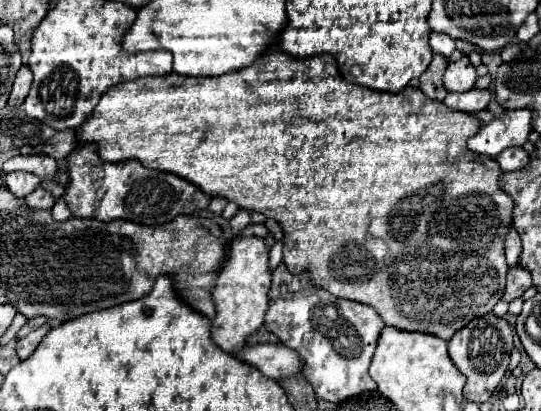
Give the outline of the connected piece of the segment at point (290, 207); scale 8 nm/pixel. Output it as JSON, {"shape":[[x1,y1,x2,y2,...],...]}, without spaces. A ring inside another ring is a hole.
{"shape":[[271,49,271,51,265,51,261,53,255,63,251,63,249,67,243,67,239,71,231,71,231,73,225,73,225,75,219,75,219,77,185,77,185,75,177,75,177,73,169,73,165,77,139,77,135,81,125,81,121,85,113,85,109,87,99,105,95,107,95,111,91,113,91,117,85,121,85,125,79,127,77,131,77,137,81,143,95,143,97,149,99,149,99,157,105,159,105,161,127,161,127,159,141,159,141,163,145,167,157,167,161,171,171,171,175,175,183,175,183,179,189,179,191,183,195,183,201,191,205,191,207,195,215,197,215,195,223,195,227,197,229,201,237,203,241,209,247,209,247,211,259,211,263,213,265,217,271,217,275,219,277,223,281,223,283,227,283,233,285,233,285,247,283,247,283,261,287,265,289,271,309,271,311,273,311,279,319,285,319,287,325,287,329,293,333,293,335,297,341,297,341,299,349,299,349,301,359,301,359,303,365,303,365,305,371,305,381,317,383,317,383,323,385,325,393,325,397,329,403,329,403,331,423,331,423,333,431,333,431,335,439,335,441,339,451,339,451,335,455,335,461,327,465,327,469,321,485,315,485,313,491,313,493,307,497,305,497,301,503,297,503,291,505,291,505,275,507,275,507,263,505,263,505,239,507,239,507,233,509,229,513,227,513,199,511,195,507,195,501,187,499,187,499,177,501,177,501,169,499,169,499,163,491,157,485,157,485,155,477,155,473,151,467,149,467,141,469,137,473,137,477,131,481,131,483,123,475,117,475,115,469,115,469,113,461,113,461,111,453,111,449,107,445,107,441,101,433,101,429,99,421,89,417,87,411,87,407,85,403,91,399,93,383,93,383,91,373,91,373,89,367,89,367,87,359,87,355,83,349,83,343,79,343,75,339,73,337,69,337,61,331,57,331,55,317,55,317,57,307,57,307,59,295,59,283,51,277,51,277,49]]}

